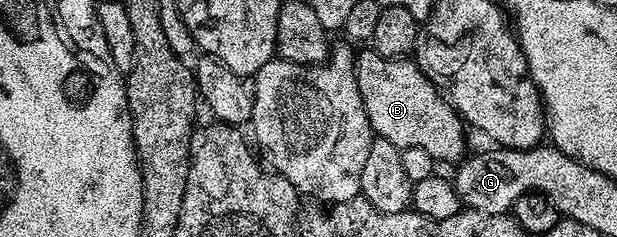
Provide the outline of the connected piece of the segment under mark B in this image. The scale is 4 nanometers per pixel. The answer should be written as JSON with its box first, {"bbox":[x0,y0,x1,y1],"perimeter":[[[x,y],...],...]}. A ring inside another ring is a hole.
{"bbox":[355,48,468,164],"perimeter":[[[363,48],[358,51],[355,59],[355,75],[371,129],[378,137],[389,140],[389,144],[399,147],[400,150],[418,146],[425,148],[425,152],[429,152],[429,156],[433,156],[439,164],[443,162],[458,164],[464,161],[468,153],[466,134],[468,131],[465,129],[465,123],[440,90],[424,76],[414,60],[408,60],[406,57],[386,58],[375,50]]]}

